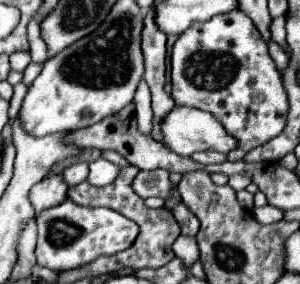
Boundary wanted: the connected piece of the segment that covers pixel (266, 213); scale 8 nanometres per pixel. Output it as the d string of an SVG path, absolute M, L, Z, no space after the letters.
M262 206L262 208L254 208L254 218L258 224L266 226L266 224L274 224L282 220L282 210L274 208L274 206Z

